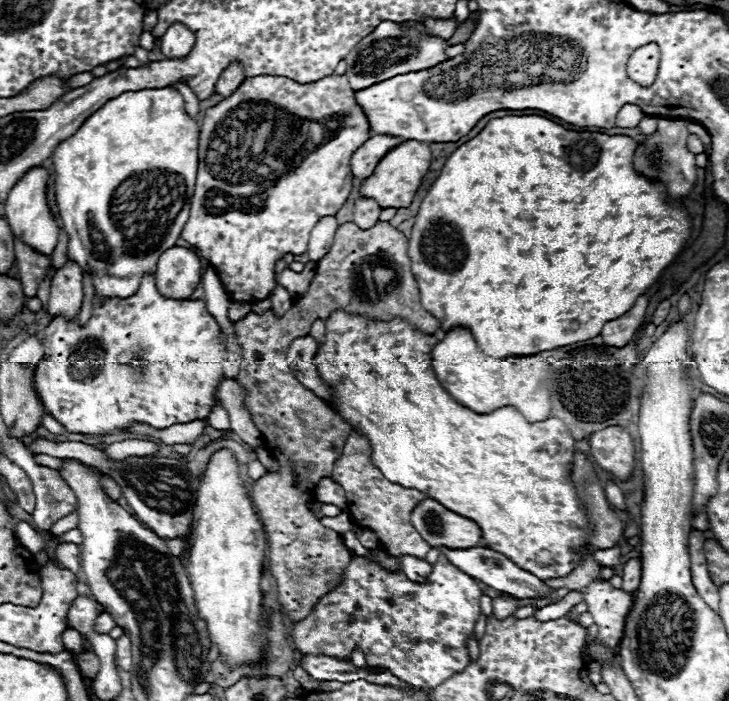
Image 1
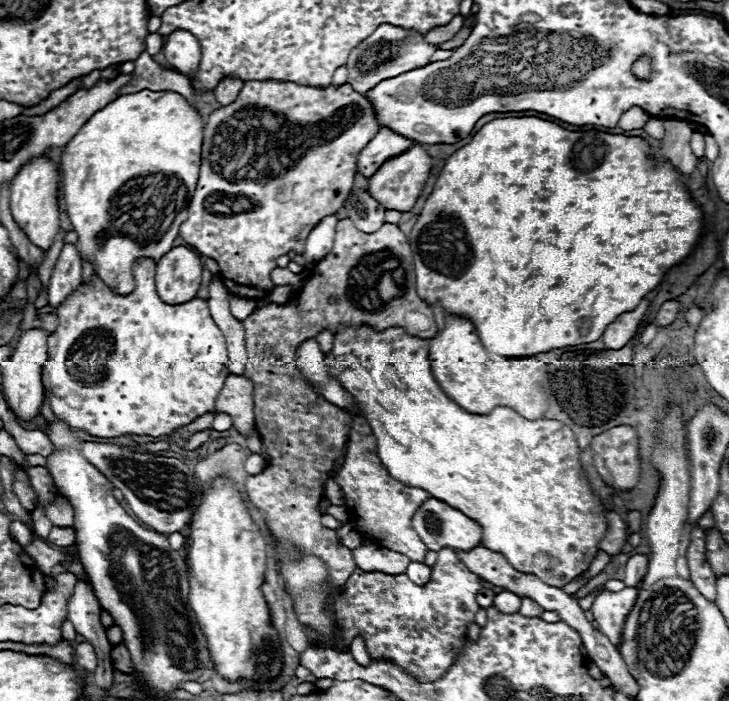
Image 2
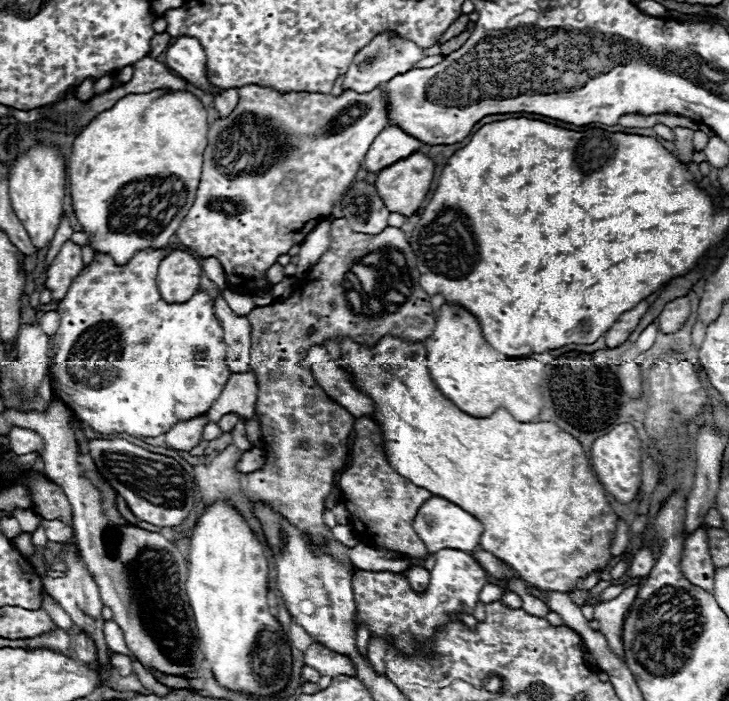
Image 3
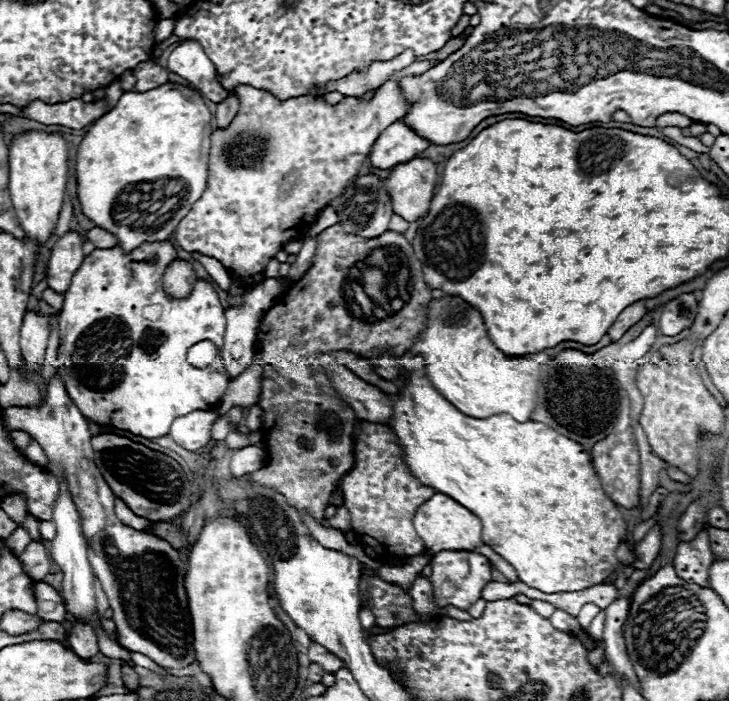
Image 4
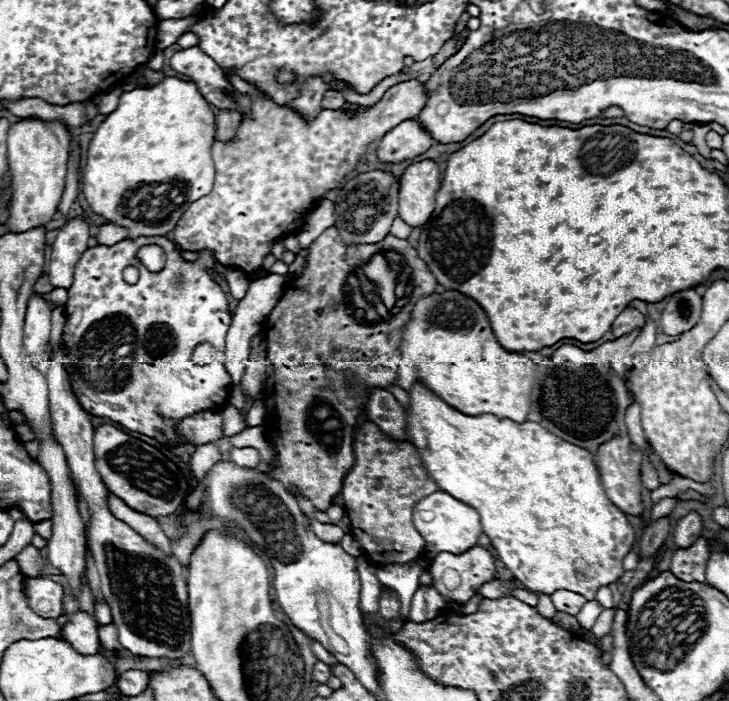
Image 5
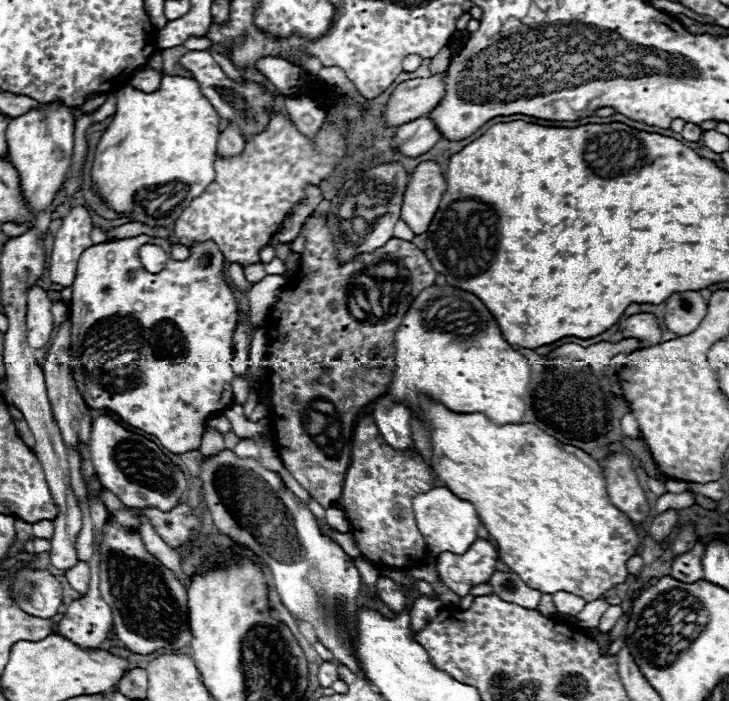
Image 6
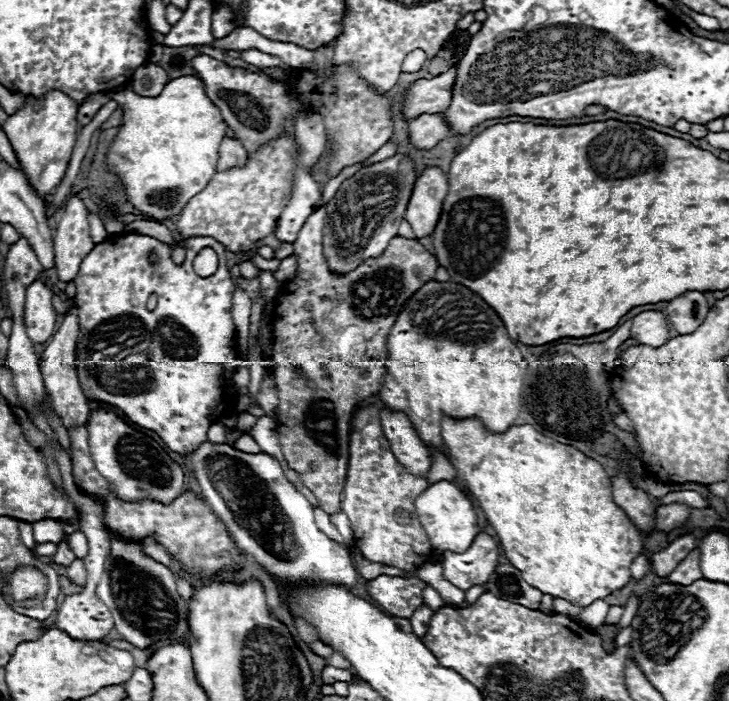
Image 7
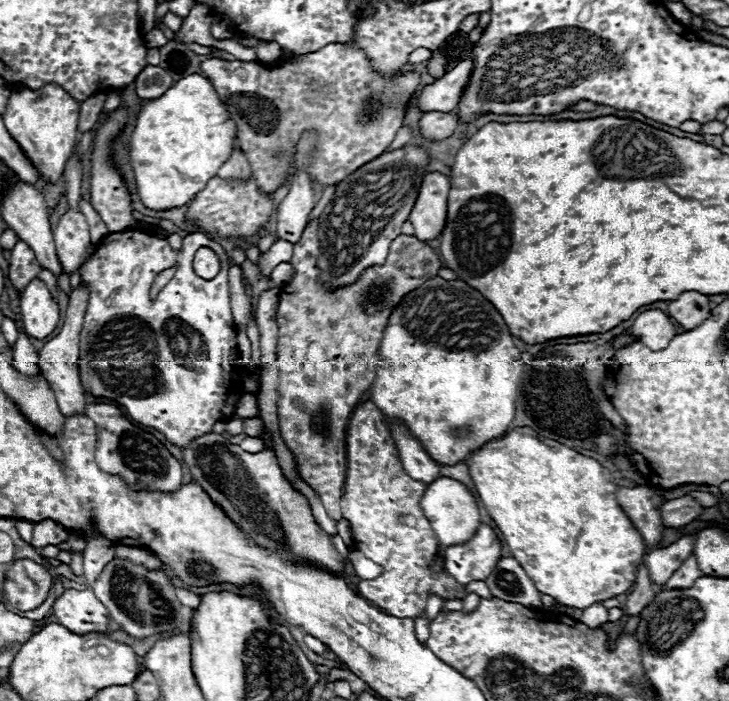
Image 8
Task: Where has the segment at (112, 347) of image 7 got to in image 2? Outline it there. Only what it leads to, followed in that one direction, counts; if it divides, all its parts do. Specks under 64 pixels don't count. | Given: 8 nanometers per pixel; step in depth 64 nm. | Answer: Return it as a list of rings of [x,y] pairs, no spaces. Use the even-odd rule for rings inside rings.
[[[140,260],[134,266],[134,276],[136,276],[136,288],[132,294],[128,296],[120,296],[114,294],[108,286],[104,286],[96,276],[92,278],[90,286],[80,286],[58,310],[58,328],[48,336],[48,362],[42,368],[42,386],[44,392],[48,396],[50,408],[52,412],[64,420],[72,430],[84,430],[90,436],[102,436],[102,438],[112,438],[112,436],[120,436],[120,434],[150,434],[150,436],[162,436],[162,434],[170,434],[170,430],[190,424],[194,418],[206,414],[206,412],[214,412],[214,404],[216,404],[216,396],[224,386],[224,380],[228,376],[228,368],[226,368],[226,344],[224,344],[224,336],[220,332],[220,328],[216,326],[216,322],[210,316],[208,310],[208,302],[202,298],[192,298],[190,302],[182,302],[182,304],[166,304],[160,300],[158,292],[156,292],[156,284],[154,284],[154,270],[156,270],[156,262],[152,260]]]

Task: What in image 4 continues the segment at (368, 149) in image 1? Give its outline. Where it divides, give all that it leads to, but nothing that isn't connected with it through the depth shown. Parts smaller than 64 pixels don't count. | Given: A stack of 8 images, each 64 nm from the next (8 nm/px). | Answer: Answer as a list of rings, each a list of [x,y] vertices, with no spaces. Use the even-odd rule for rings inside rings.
[[[402,122],[390,124],[374,142],[370,150],[370,164],[380,170],[388,170],[400,162],[408,162],[418,152],[430,146],[428,140],[420,138]]]

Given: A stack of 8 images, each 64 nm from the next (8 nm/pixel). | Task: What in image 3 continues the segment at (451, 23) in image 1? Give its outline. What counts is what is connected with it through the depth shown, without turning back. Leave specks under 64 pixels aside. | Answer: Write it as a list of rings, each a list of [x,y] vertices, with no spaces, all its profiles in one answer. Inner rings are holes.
[[[462,14],[460,18],[456,18],[456,20],[454,20],[454,22],[448,26],[448,30],[446,30],[446,32],[440,36],[440,40],[438,40],[438,42],[442,44],[442,42],[448,42],[450,38],[458,36],[458,34],[460,34],[460,32],[466,28],[466,24],[468,24],[468,16],[466,16],[466,14]]]

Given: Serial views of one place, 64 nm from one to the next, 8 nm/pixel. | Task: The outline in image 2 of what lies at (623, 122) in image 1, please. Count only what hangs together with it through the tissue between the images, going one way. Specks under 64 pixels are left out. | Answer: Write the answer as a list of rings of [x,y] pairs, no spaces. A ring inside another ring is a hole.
[[[632,106],[632,108],[628,108],[622,116],[620,116],[620,120],[618,120],[618,126],[620,128],[624,128],[624,130],[634,130],[634,128],[642,128],[644,124],[646,124],[646,120],[650,118],[650,114],[648,112],[644,112],[642,108],[638,108],[638,106]]]

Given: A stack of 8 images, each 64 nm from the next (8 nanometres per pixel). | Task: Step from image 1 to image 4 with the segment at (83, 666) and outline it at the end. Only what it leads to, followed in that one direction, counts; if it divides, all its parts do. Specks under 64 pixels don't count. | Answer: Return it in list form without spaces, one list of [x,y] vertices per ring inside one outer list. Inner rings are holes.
[[[74,622],[74,628],[70,628],[70,638],[68,640],[68,646],[72,646],[72,650],[80,656],[80,658],[94,658],[100,650],[98,650],[98,638],[96,634],[92,632],[90,626],[86,624],[80,624],[80,622]]]

